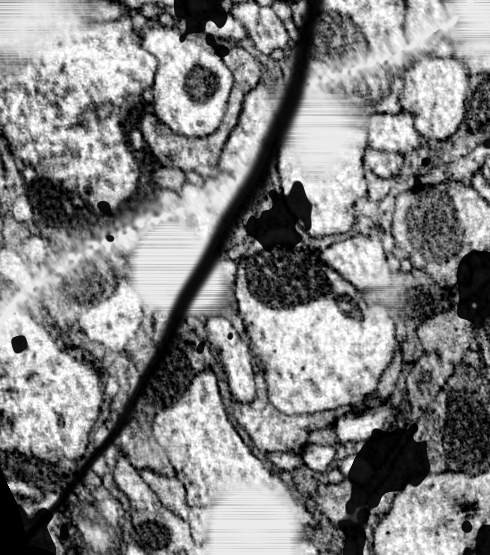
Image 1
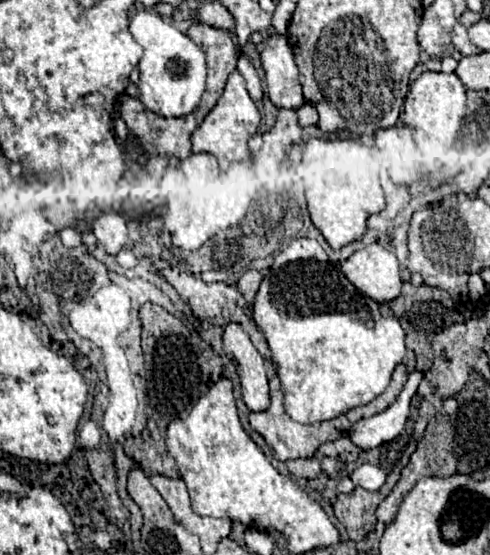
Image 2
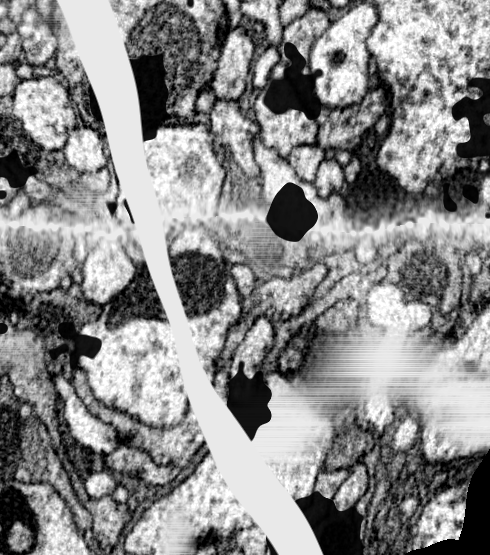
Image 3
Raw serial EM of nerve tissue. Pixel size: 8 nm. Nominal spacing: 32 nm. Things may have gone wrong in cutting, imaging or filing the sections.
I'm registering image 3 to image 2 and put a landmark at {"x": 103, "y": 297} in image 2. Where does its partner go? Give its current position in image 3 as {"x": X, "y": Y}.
{"x": 396, "y": 293}

